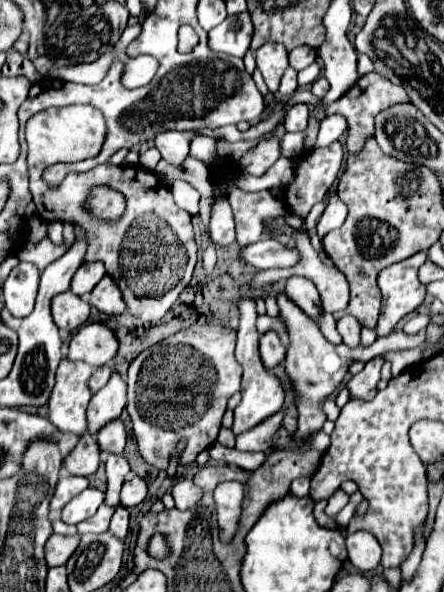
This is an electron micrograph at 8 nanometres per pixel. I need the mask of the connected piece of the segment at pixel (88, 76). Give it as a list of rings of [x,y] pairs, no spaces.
[[[140,23],[134,27],[126,27],[126,31],[122,33],[122,37],[118,39],[118,43],[114,45],[112,51],[104,53],[98,61],[94,63],[82,63],[78,67],[66,67],[66,69],[58,69],[52,71],[52,79],[62,79],[62,81],[72,81],[72,83],[82,83],[82,85],[96,85],[104,79],[106,71],[110,69],[110,65],[114,61],[122,61],[126,57],[126,47],[132,39],[136,39],[140,35]]]

